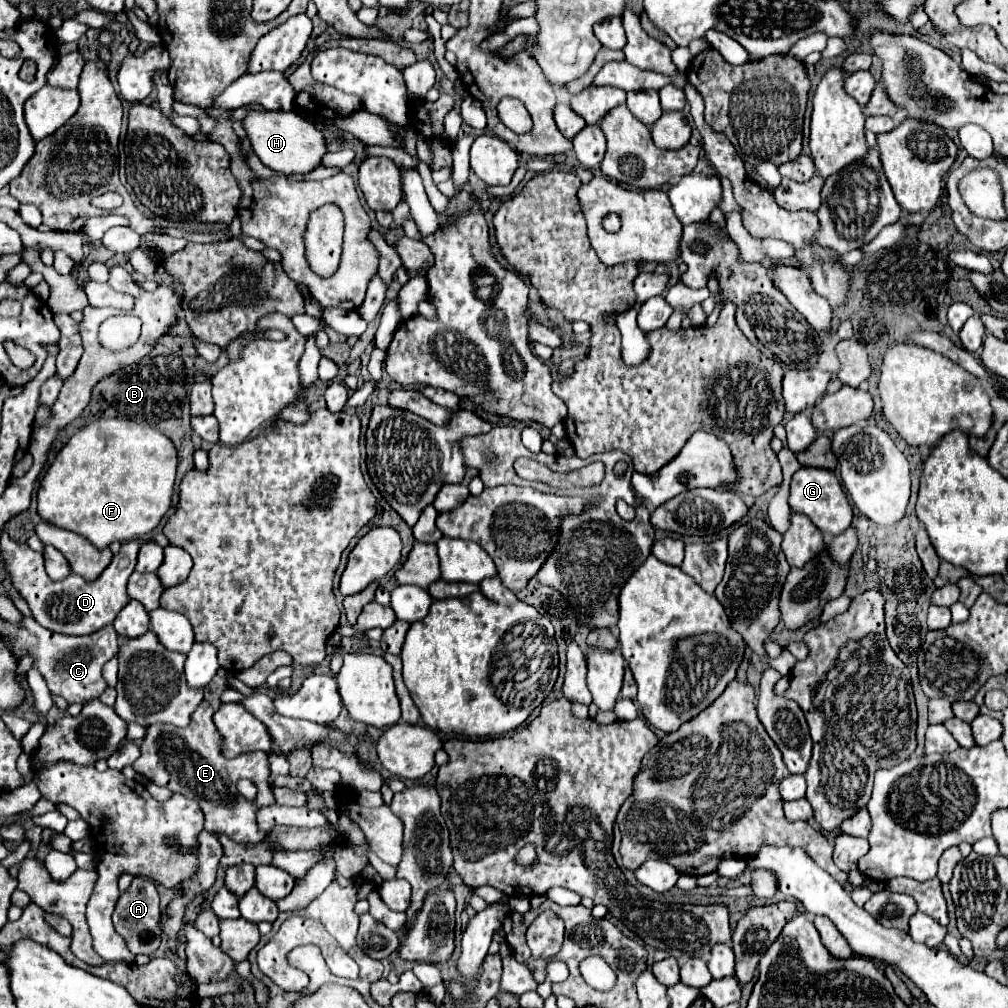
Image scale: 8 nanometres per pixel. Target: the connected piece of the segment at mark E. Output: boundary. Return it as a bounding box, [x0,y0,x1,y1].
[133,701,275,843]

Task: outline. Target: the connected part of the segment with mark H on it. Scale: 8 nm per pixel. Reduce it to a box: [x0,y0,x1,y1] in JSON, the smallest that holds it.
[243,111,327,175]

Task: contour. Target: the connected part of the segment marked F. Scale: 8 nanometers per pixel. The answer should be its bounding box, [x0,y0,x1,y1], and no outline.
[37,419,177,549]

